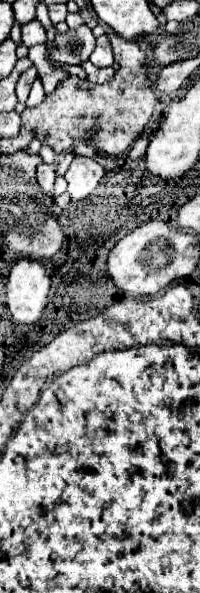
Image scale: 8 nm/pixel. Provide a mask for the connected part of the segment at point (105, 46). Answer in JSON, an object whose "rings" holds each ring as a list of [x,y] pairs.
{"rings":[[[105,34],[101,38],[97,38],[97,48],[95,48],[95,52],[91,54],[89,60],[99,68],[113,66],[113,50],[111,50],[111,42]]]}

